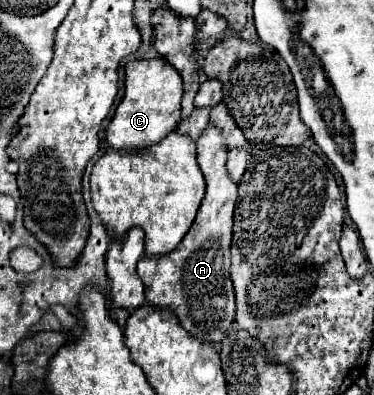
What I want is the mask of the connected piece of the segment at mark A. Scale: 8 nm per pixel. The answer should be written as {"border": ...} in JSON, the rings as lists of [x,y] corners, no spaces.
{"border":[[[208,125],[198,139],[198,165],[208,189],[190,231],[174,251],[166,255],[142,255],[138,261],[138,275],[146,287],[146,301],[154,307],[170,307],[188,333],[208,343],[220,343],[222,337],[226,337],[236,311],[230,279],[230,243],[238,183],[230,179],[226,161],[228,145],[220,129]]]}

